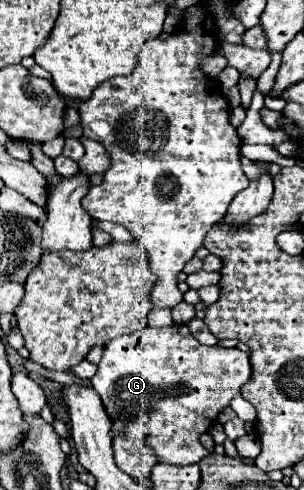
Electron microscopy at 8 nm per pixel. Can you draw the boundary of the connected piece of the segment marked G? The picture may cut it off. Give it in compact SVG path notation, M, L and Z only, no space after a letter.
M172 323L166 327L144 327L132 335L112 339L104 347L98 371L90 381L112 419L112 433L126 433L130 439L148 441L158 455L158 463L190 465L208 455L208 449L198 441L200 435L206 433L218 413L226 409L236 395L240 395L240 387L250 379L250 375L252 367L244 351L224 349L220 345L200 345L186 325Z

